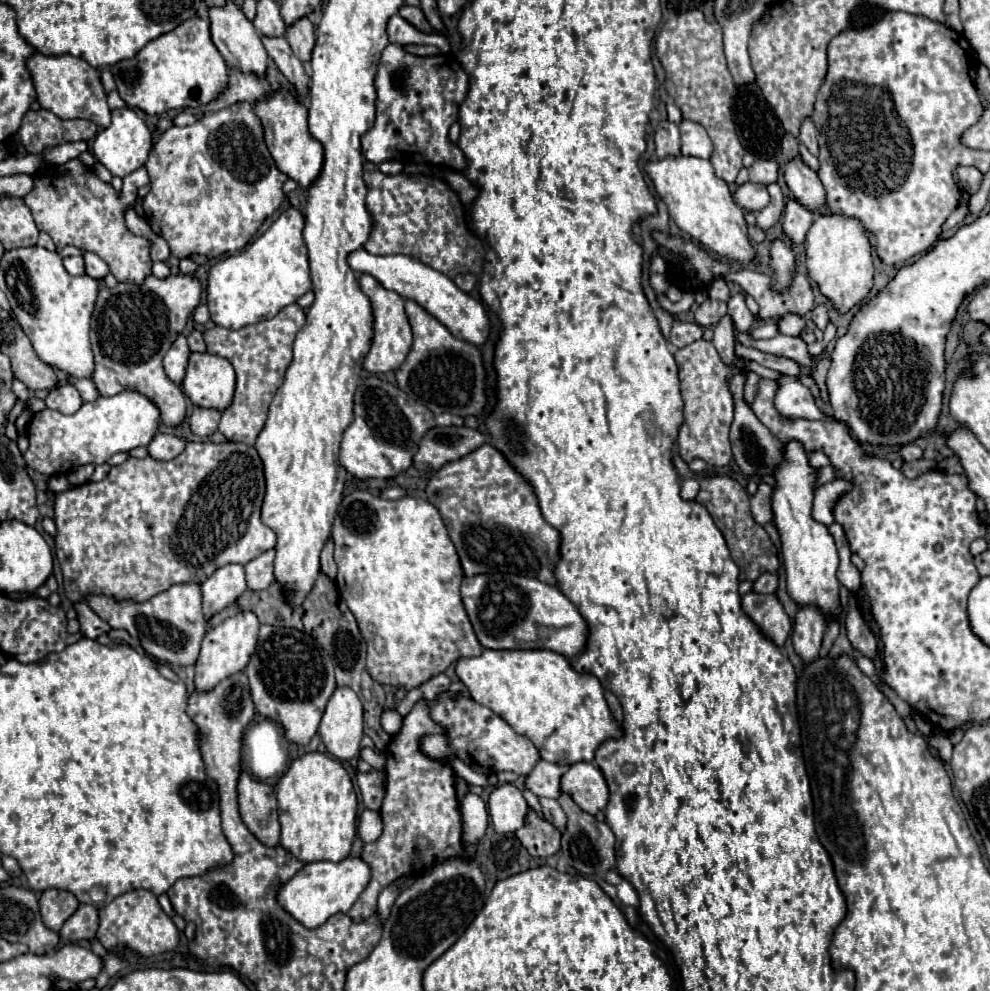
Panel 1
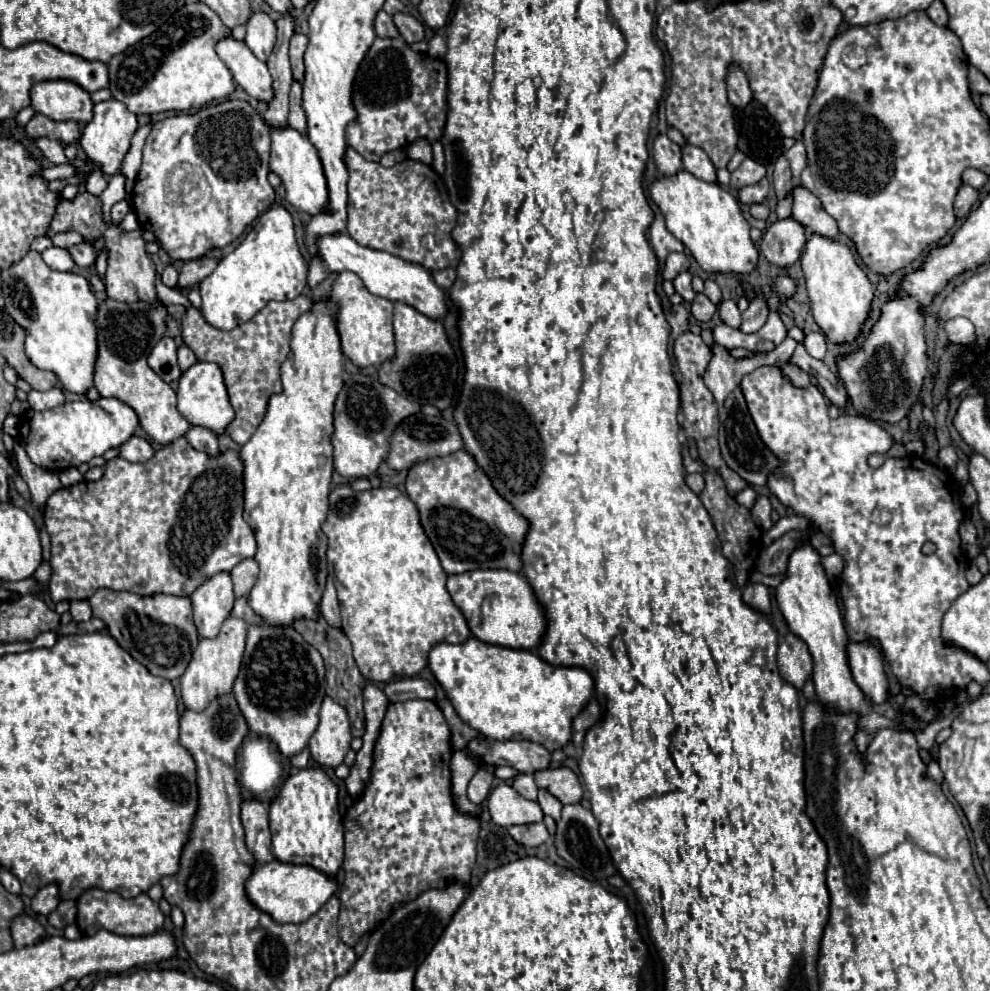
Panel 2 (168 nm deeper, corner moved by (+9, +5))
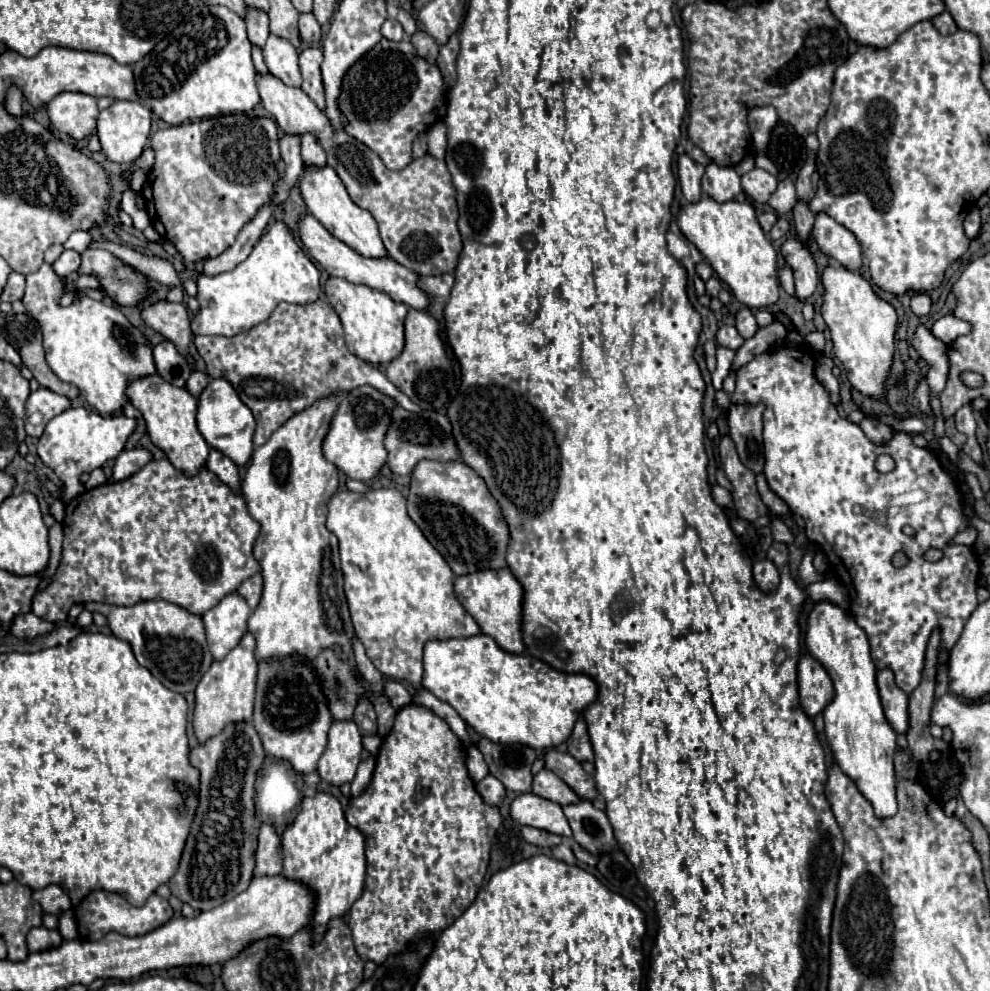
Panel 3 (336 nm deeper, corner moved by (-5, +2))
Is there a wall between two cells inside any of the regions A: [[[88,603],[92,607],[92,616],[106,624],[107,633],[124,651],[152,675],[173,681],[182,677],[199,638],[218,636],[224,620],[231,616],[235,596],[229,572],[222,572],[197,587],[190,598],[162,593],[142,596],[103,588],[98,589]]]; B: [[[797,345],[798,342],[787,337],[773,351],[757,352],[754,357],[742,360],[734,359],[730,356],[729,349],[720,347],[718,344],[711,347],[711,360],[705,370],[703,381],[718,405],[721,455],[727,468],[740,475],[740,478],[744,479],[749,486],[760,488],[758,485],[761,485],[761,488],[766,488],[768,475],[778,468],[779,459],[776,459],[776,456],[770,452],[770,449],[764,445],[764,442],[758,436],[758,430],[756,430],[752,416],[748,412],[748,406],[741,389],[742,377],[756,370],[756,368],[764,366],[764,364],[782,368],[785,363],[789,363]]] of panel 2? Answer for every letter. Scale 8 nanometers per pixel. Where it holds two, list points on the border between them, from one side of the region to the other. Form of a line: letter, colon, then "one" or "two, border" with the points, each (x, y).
A: two, border (190, 598), (192, 619), (199, 637)
B: one

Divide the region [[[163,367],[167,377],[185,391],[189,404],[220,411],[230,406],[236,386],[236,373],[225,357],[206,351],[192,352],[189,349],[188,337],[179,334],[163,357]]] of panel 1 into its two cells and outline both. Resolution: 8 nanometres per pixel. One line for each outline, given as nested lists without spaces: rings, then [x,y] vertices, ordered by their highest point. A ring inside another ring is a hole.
[[[179,334],[163,357],[163,367],[172,382],[181,385],[185,379],[188,358],[191,355],[188,337]]]
[[[206,351],[191,352],[188,358],[185,379],[180,385],[189,399],[189,404],[200,406],[200,408],[225,410],[232,402],[235,386],[236,373],[229,360]]]

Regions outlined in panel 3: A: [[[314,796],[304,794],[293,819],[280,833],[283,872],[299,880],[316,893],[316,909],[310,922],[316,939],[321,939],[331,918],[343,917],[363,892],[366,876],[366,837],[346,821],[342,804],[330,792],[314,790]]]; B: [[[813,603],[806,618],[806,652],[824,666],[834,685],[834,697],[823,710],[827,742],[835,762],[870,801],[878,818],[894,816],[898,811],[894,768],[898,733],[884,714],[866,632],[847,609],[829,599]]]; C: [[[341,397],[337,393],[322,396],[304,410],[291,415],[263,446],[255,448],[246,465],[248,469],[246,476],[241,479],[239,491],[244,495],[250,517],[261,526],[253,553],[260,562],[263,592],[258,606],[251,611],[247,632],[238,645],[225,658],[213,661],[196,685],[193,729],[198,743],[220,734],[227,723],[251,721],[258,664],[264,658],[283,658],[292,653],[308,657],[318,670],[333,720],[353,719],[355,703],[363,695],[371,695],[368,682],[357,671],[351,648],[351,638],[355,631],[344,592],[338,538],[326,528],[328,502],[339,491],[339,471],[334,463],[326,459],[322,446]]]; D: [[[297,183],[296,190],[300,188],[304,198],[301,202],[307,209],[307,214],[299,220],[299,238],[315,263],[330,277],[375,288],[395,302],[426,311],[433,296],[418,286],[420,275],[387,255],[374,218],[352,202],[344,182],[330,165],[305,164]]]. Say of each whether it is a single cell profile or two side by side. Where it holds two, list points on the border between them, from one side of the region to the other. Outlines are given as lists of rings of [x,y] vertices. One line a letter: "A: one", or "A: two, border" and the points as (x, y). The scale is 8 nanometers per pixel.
A: one
B: one
C: two, border (247, 631), (254, 637), (254, 652), (255, 658), (258, 661)
D: two, border (307, 213), (313, 215), (331, 233), (363, 255), (368, 257), (386, 255)

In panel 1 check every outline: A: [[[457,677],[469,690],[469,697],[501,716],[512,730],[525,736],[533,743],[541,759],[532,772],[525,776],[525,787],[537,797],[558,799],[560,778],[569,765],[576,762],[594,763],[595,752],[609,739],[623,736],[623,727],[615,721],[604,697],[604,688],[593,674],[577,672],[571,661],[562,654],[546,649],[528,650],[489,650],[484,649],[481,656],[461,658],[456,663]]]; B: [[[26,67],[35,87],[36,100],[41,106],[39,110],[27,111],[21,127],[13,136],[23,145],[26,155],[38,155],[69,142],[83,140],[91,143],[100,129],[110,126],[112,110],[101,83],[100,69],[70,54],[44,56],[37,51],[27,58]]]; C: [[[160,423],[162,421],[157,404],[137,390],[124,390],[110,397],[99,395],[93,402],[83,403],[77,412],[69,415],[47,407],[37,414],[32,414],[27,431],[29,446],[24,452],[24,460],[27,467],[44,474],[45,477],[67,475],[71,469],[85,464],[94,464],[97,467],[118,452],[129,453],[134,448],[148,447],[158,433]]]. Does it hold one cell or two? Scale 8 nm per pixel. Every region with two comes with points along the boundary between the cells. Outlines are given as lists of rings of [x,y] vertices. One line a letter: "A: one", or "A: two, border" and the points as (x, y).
A: two, border (541, 759), (555, 763), (568, 765)
B: two, border (41, 107), (52, 111), (63, 119), (75, 117), (90, 119), (99, 129)
C: one

